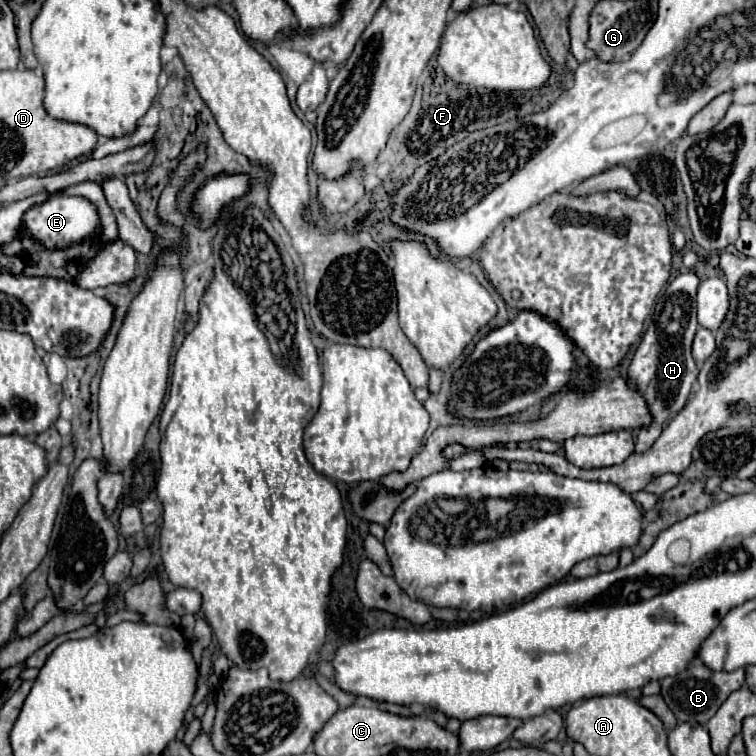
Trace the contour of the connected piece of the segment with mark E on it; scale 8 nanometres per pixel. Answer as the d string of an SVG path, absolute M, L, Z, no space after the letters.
M52 193L46 197L46 201L36 203L24 211L24 215L20 219L20 229L26 229L30 233L30 237L46 249L66 249L76 243L98 237L102 231L102 225L100 225L98 209L86 197Z

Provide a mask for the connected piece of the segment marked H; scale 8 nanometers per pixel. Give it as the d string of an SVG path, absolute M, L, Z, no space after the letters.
M690 269L686 273L680 273L672 283L668 283L664 297L660 297L660 301L656 303L650 327L644 333L642 343L636 349L632 363L628 367L628 377L632 379L634 387L642 391L654 415L654 423L650 427L640 429L636 437L636 453L648 451L654 445L654 441L662 433L662 427L684 407L692 383L698 377L698 367L690 355L690 347L694 333L698 329L696 291L700 281L702 279L698 277L698 273Z

